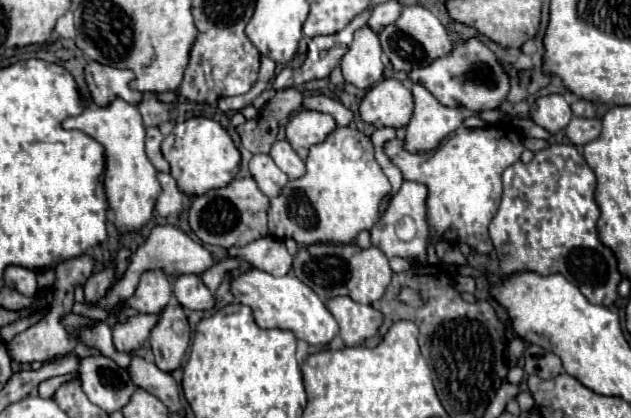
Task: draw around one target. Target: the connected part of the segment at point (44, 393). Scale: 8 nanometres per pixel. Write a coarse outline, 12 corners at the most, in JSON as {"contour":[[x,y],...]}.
{"contour":[[76,373],[52,377],[38,387],[40,397],[52,397],[64,381],[76,379]]}

